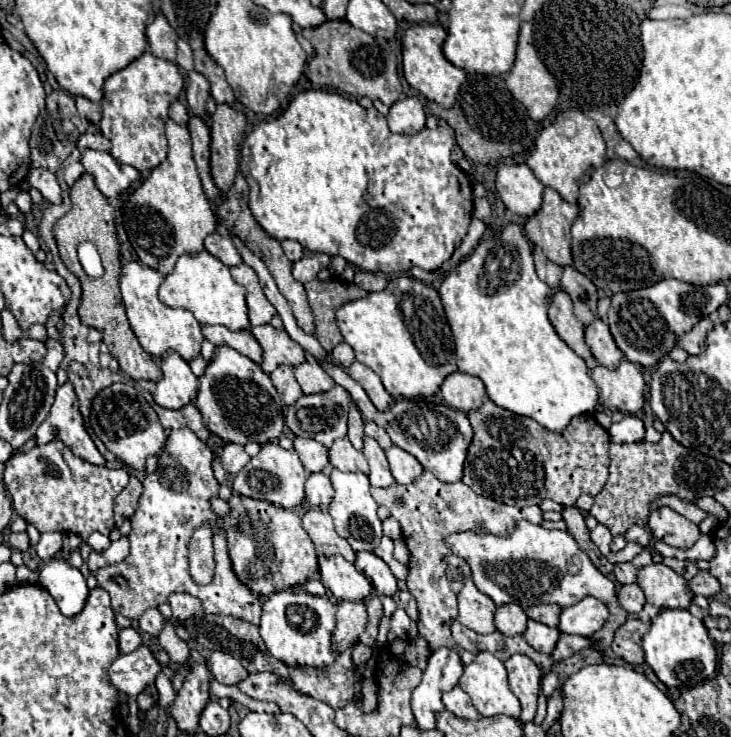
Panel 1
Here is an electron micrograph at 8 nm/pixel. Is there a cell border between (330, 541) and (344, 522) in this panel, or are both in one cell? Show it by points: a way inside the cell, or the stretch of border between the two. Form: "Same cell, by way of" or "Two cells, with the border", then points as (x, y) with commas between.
Two cells, with the border (326, 510), (332, 517), (337, 535), (346, 539), (353, 548), (353, 551), (356, 552)

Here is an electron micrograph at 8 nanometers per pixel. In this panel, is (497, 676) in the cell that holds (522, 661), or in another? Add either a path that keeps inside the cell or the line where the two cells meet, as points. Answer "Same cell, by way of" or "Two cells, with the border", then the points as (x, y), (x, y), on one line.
Two cells, with the border (504, 662), (509, 689), (520, 701), (521, 712), (518, 719)

